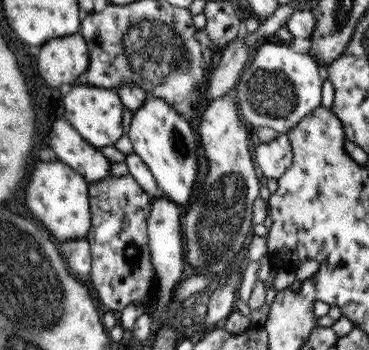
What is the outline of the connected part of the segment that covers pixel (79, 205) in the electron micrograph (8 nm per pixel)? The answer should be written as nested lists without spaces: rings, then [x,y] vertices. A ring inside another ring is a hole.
[[[36,161],[24,185],[26,209],[44,225],[50,237],[59,243],[68,240],[85,239],[90,229],[90,204],[88,204],[88,183],[68,165],[58,161],[42,163]]]

